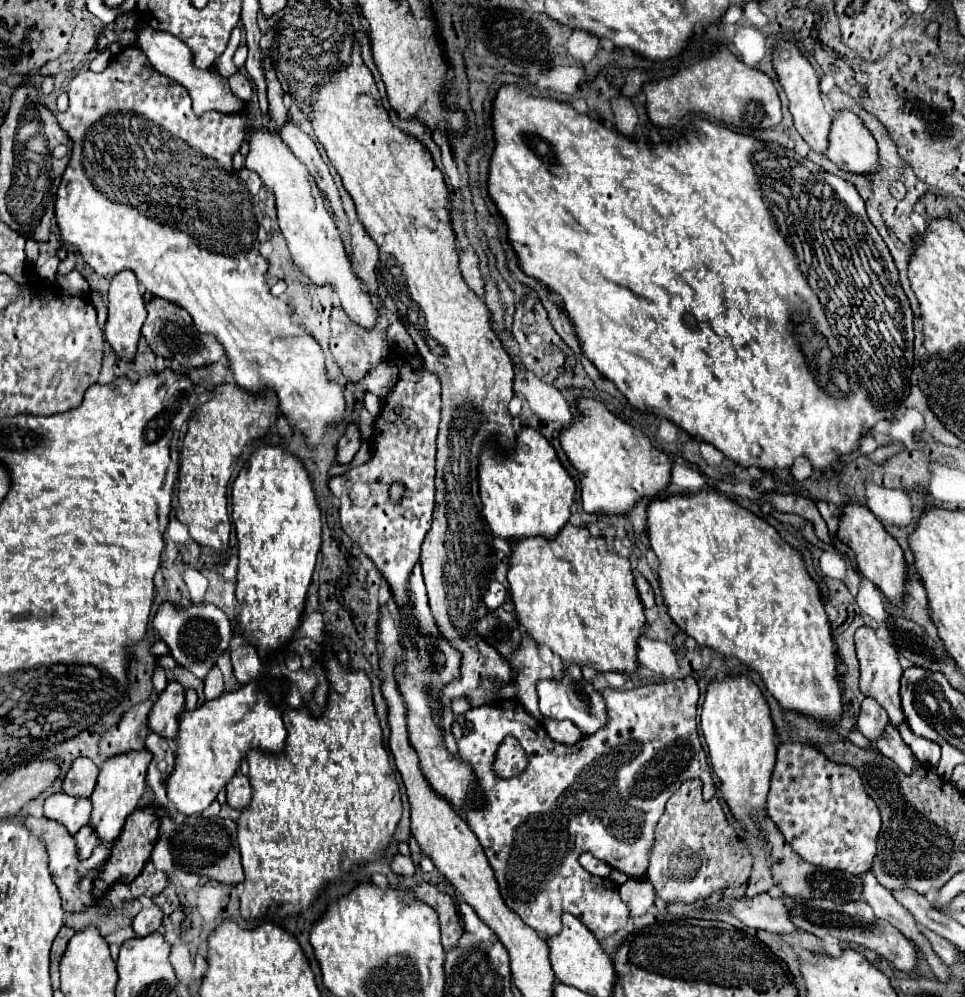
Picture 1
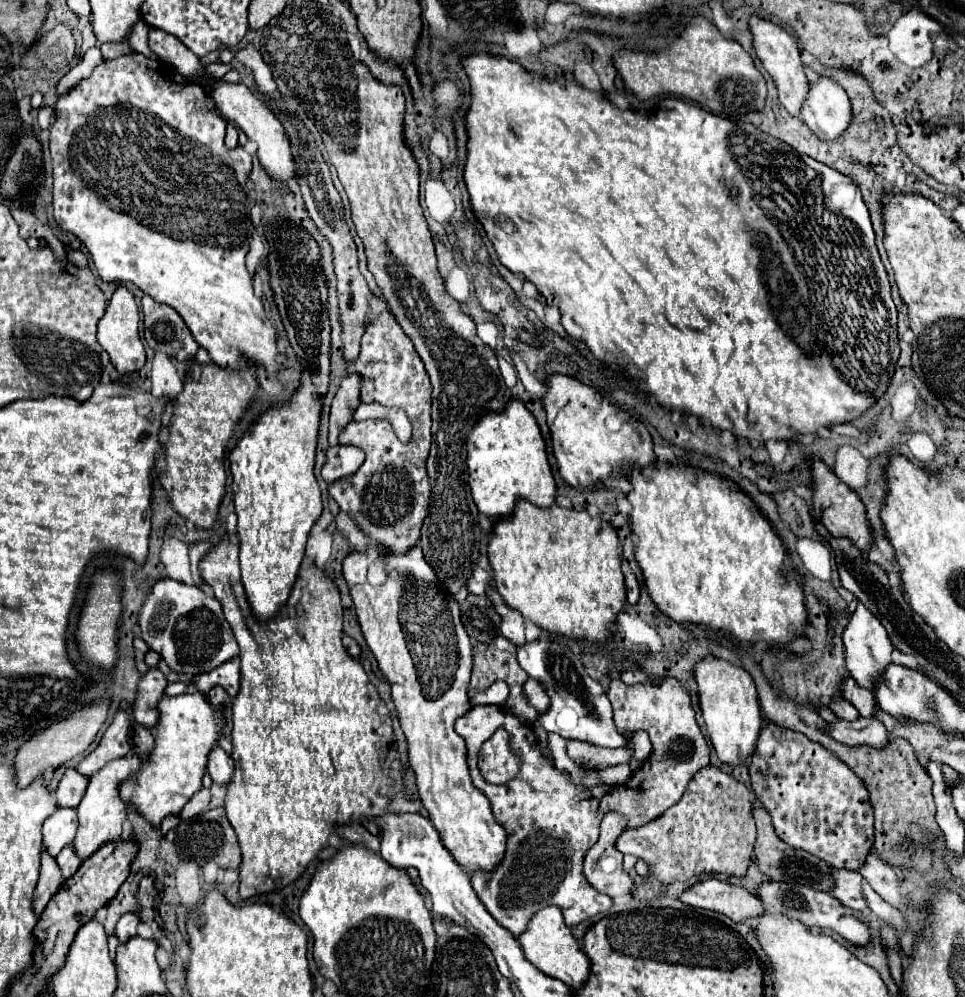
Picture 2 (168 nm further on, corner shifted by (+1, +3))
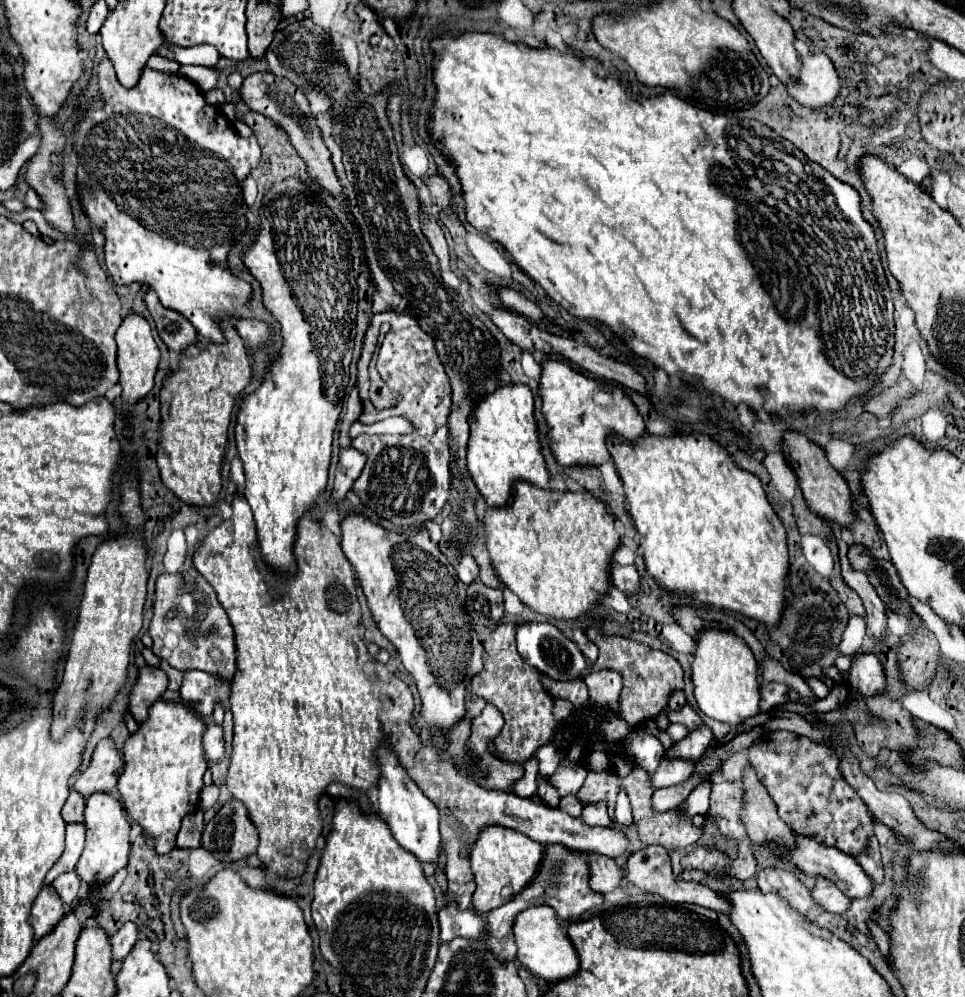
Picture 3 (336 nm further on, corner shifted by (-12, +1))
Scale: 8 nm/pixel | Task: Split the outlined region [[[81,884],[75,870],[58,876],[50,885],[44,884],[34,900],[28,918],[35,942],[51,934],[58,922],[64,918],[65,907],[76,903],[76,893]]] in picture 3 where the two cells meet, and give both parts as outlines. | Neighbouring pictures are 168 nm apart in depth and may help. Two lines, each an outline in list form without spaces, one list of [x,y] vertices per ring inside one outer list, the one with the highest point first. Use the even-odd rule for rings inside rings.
[[[72,870],[58,876],[50,886],[52,892],[57,893],[57,898],[61,899],[61,903],[69,906],[70,904],[76,903],[76,893],[78,893],[81,884],[81,879],[79,879],[76,871]]]
[[[44,884],[39,895],[34,900],[29,913],[28,923],[33,929],[34,941],[51,934],[58,922],[64,918],[65,904],[53,893],[51,886]]]

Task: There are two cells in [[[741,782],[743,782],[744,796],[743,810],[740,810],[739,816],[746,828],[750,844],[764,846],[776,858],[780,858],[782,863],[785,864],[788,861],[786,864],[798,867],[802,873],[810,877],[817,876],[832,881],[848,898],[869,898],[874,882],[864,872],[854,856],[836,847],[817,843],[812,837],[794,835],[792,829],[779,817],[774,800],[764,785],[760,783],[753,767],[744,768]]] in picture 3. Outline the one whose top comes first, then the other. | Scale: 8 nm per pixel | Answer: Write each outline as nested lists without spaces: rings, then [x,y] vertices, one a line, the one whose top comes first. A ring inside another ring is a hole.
[[[753,767],[744,768],[741,782],[744,796],[739,816],[750,844],[761,846],[770,840],[779,840],[784,847],[791,846],[795,840],[792,829],[779,817],[774,800],[760,783]]]
[[[795,834],[795,840],[791,846],[784,847],[779,843],[779,840],[770,840],[764,843],[776,858],[780,858],[782,863],[798,867],[802,873],[806,873],[810,877],[818,877],[828,879],[835,883],[839,889],[848,896],[848,898],[869,898],[873,891],[873,880],[864,872],[864,869],[858,864],[854,856],[836,849],[836,847],[829,847],[822,843],[817,843],[812,837]]]

